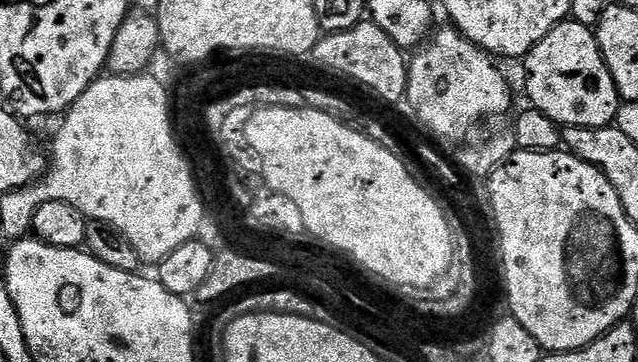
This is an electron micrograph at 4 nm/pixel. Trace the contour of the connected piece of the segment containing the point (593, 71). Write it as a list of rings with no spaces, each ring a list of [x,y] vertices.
[[[575,20],[560,22],[526,56],[528,98],[538,112],[550,116],[557,126],[602,128],[613,125],[622,105],[614,76],[602,60],[593,27]]]

